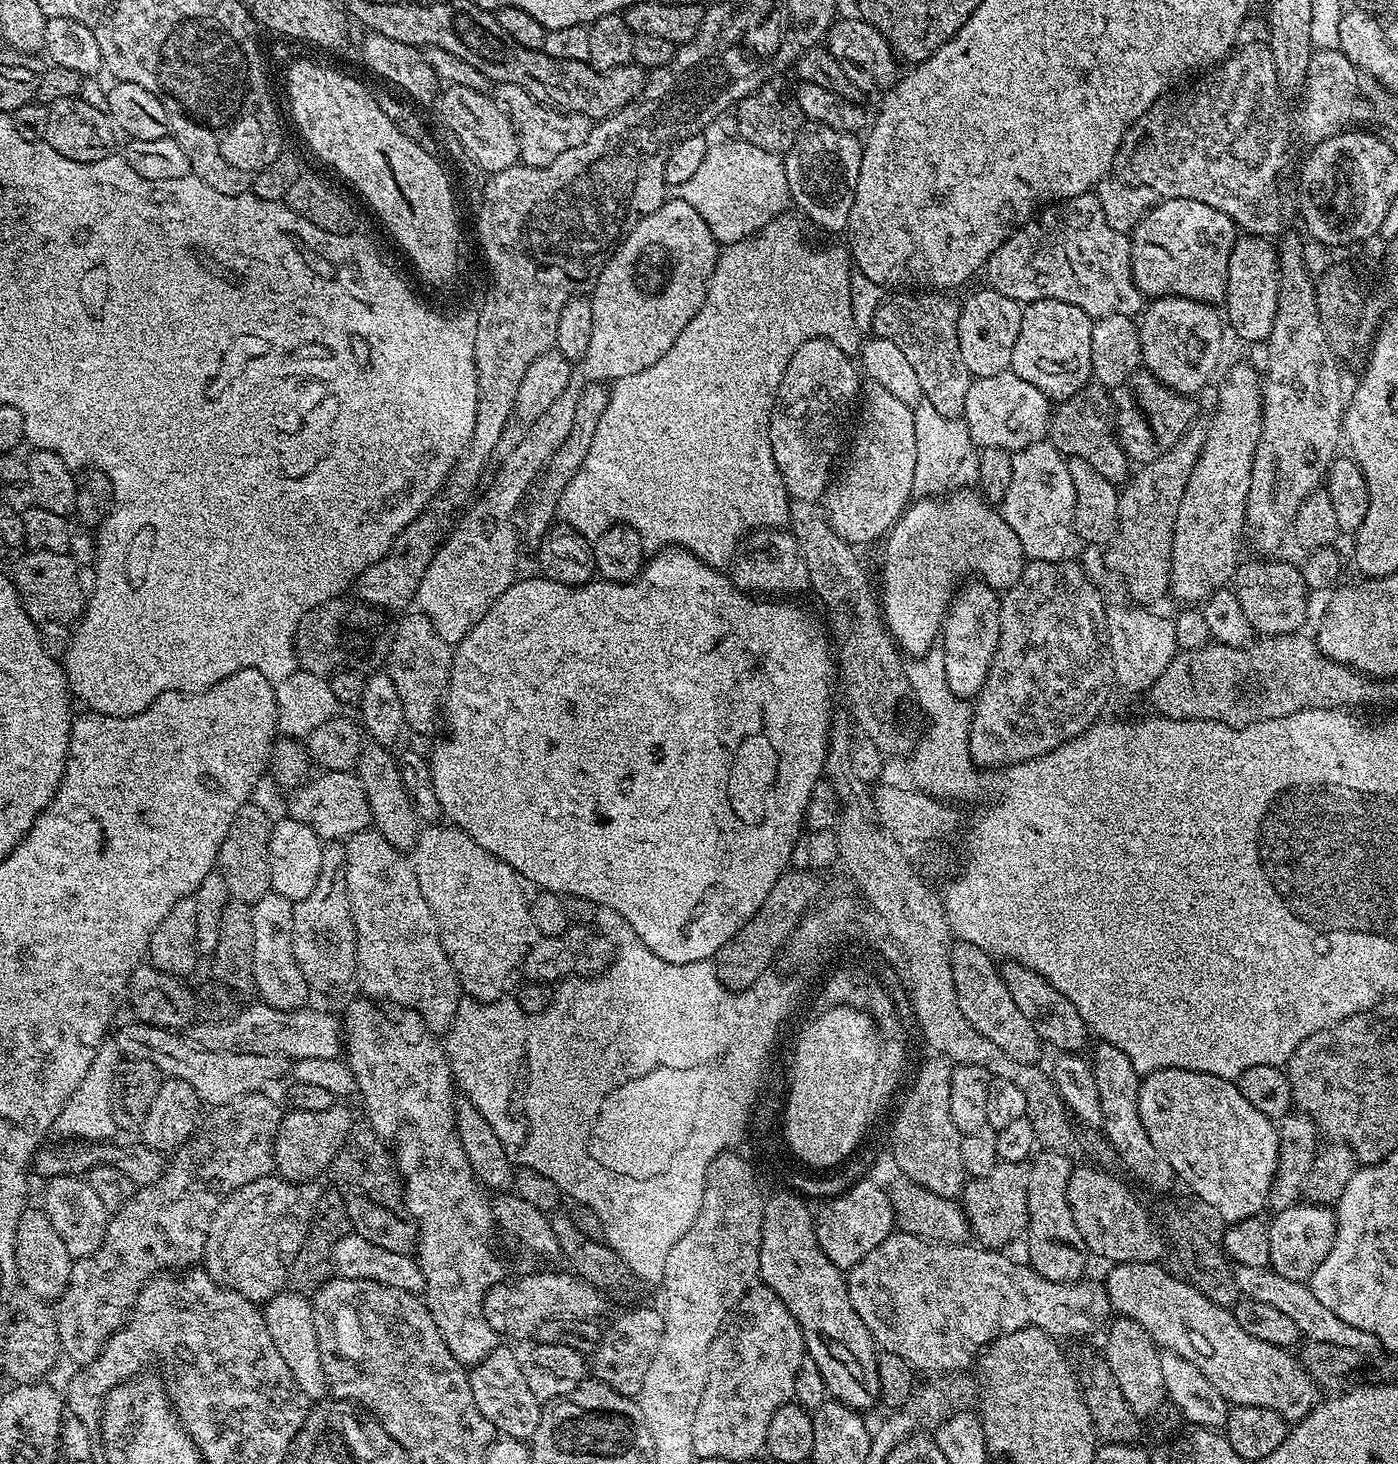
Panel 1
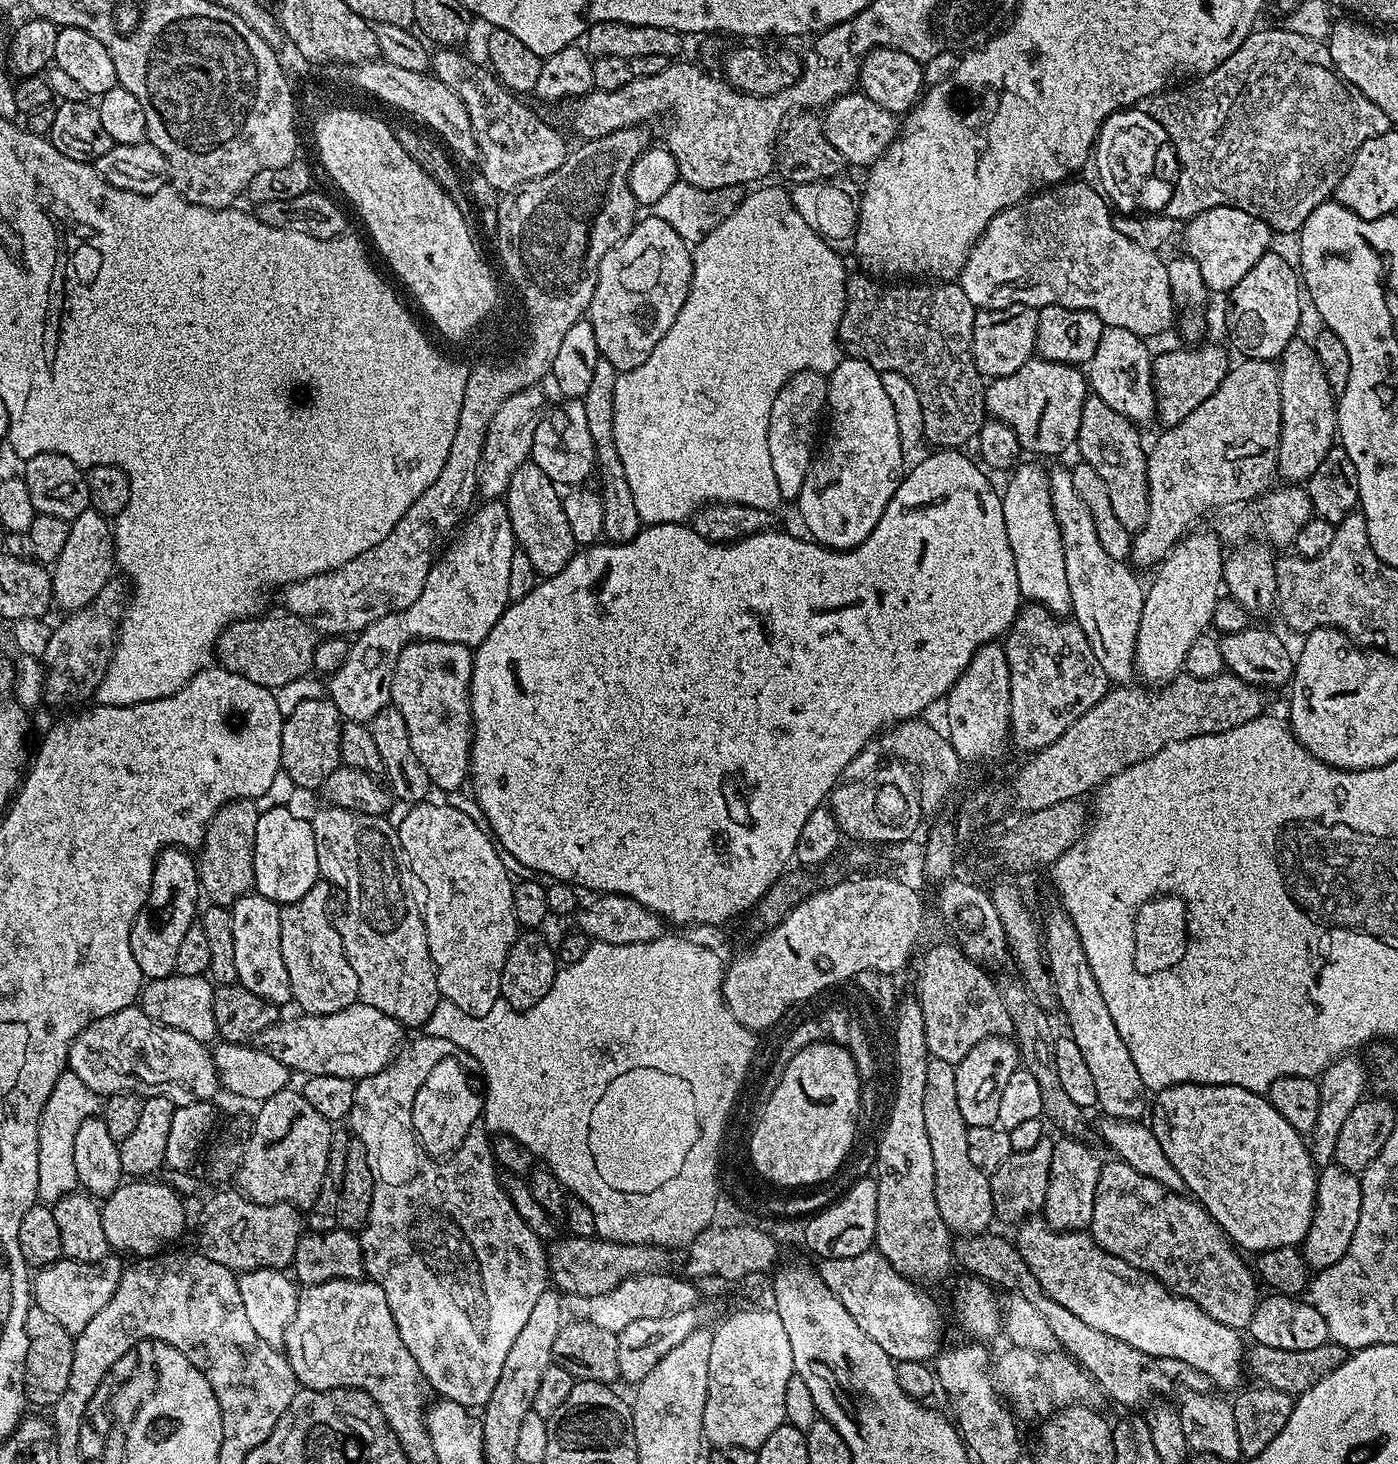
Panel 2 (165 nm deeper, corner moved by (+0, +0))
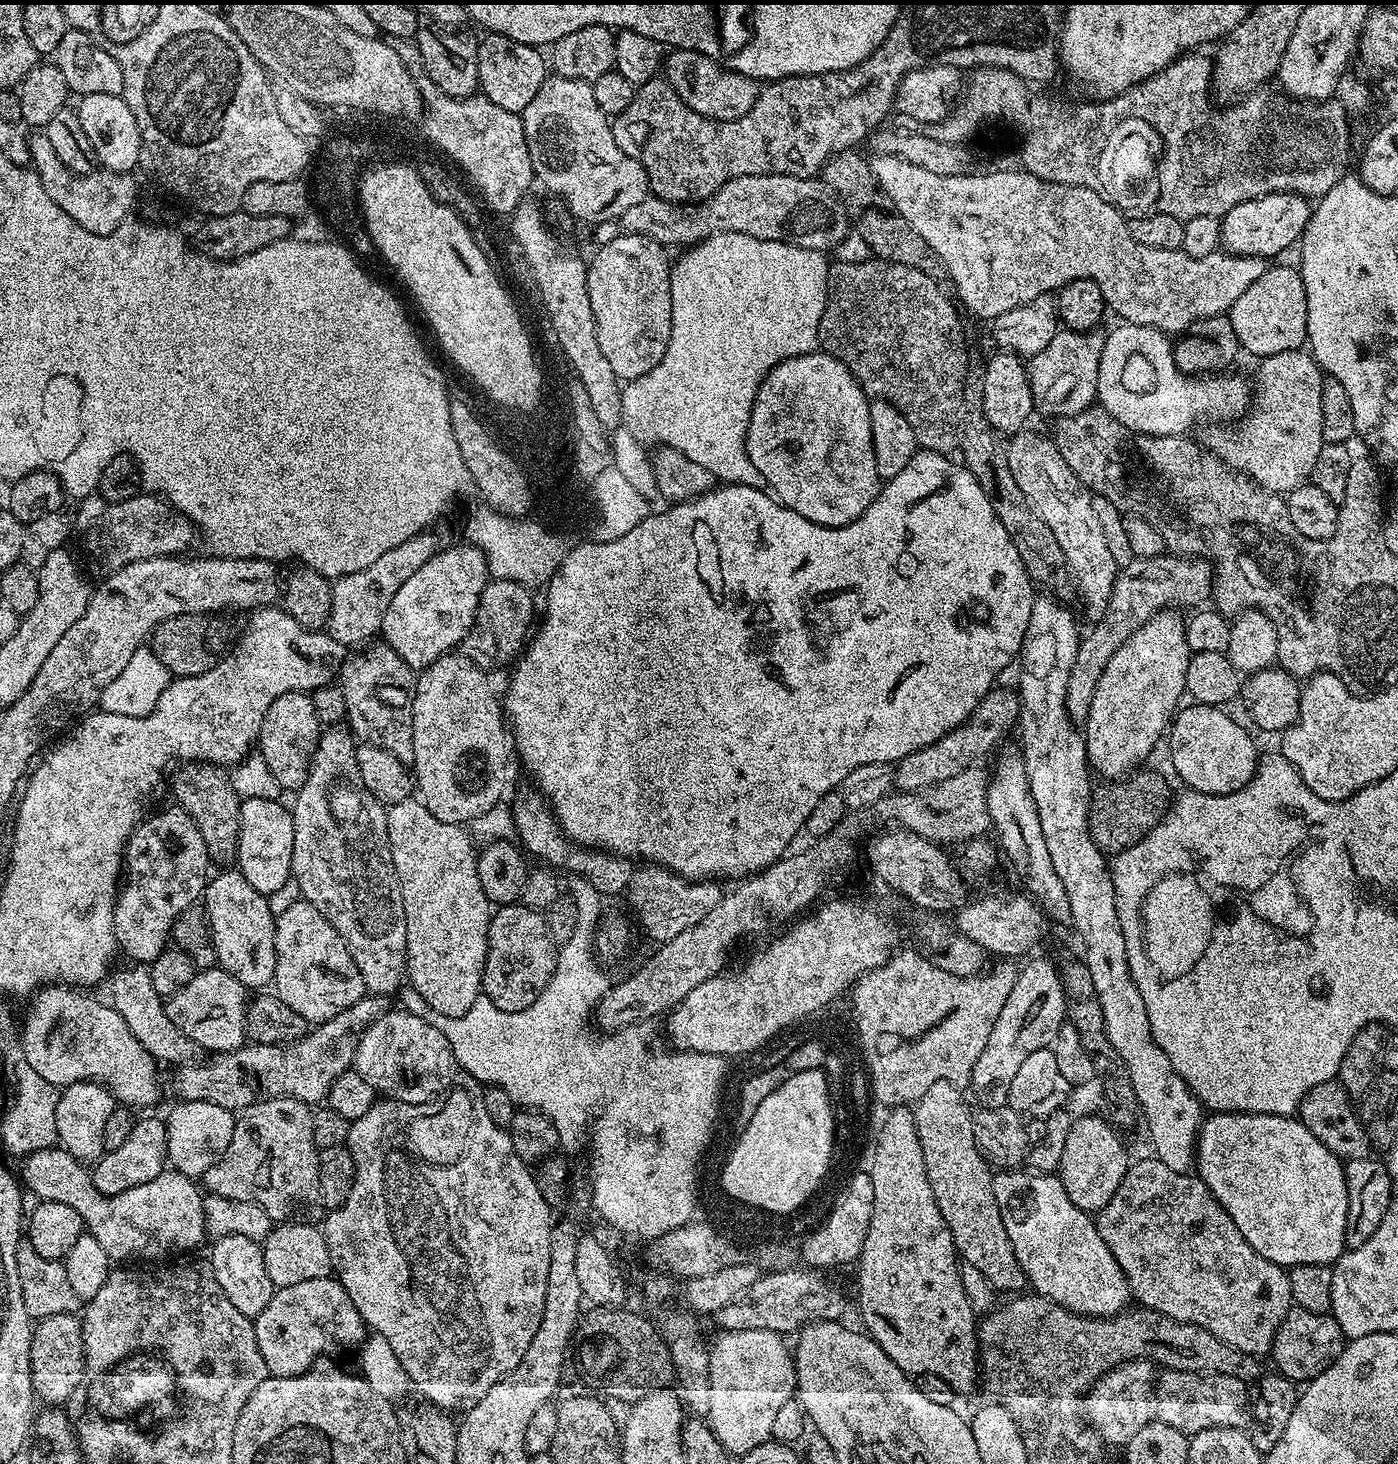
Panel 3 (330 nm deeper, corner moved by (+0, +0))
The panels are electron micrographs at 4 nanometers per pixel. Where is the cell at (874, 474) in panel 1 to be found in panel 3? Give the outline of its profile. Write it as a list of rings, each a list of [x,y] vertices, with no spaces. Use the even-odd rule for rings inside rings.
[[[823,350],[784,360],[768,371],[754,398],[746,454],[771,495],[823,528],[841,528],[857,520],[873,504],[882,487],[874,460],[870,397],[845,364]]]

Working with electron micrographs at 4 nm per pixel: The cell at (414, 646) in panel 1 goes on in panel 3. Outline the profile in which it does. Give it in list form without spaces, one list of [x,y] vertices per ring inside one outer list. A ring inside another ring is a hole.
[[[453,650],[447,656],[438,657],[429,668],[423,669],[416,678],[416,690],[412,693],[412,721],[414,722],[414,762],[411,764],[411,771],[414,773],[414,784],[418,789],[422,802],[434,818],[442,822],[450,822],[461,826],[471,825],[472,821],[478,819],[490,806],[501,803],[504,792],[504,783],[508,780],[508,752],[510,756],[510,732],[506,727],[506,717],[502,711],[502,700],[492,689],[492,684],[488,681],[489,673],[459,651]]]

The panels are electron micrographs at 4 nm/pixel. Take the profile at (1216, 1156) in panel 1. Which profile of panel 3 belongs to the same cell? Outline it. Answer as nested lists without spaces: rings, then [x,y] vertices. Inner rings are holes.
[[[1217,1112],[1209,1115],[1200,1126],[1200,1136],[1196,1140],[1196,1158],[1194,1161],[1195,1175],[1200,1177],[1202,1183],[1208,1187],[1210,1194],[1234,1218],[1234,1226],[1242,1230],[1242,1238],[1254,1246],[1254,1250],[1271,1264],[1279,1264],[1291,1270],[1296,1264],[1326,1264],[1333,1265],[1337,1258],[1346,1251],[1346,1230],[1348,1229],[1348,1190],[1346,1188],[1346,1174],[1344,1173],[1345,1161],[1340,1160],[1306,1126],[1299,1118],[1290,1116],[1275,1116],[1274,1114],[1254,1114],[1253,1112]]]

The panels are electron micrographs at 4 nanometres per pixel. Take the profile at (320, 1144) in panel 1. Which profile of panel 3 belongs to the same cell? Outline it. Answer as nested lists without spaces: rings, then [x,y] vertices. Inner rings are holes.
[[[274,1098],[243,1109],[230,1146],[202,1177],[213,1196],[262,1206],[273,1222],[296,1222],[320,1204],[320,1158],[314,1142],[313,1109],[300,1100]]]

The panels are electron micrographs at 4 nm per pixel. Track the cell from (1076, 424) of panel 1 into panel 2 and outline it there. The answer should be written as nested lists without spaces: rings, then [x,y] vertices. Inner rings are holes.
[[[1089,394],[1082,406],[1082,420],[1078,422],[1078,434],[1076,435],[1075,451],[1080,451],[1079,459],[1083,463],[1094,466],[1094,471],[1106,482],[1106,490],[1110,490],[1110,502],[1114,502],[1114,515],[1118,522],[1126,526],[1126,530],[1135,534],[1139,528],[1146,526],[1146,514],[1148,513],[1148,457],[1146,444],[1140,441],[1141,429],[1131,420],[1118,414],[1114,406],[1102,402],[1095,394]]]

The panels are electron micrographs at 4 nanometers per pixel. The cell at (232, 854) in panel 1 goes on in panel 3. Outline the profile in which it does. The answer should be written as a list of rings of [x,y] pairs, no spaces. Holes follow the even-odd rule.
[[[188,762],[177,768],[180,769],[170,776],[172,792],[176,795],[175,803],[198,826],[208,847],[209,857],[213,861],[221,860],[224,863],[221,865],[231,865],[236,858],[242,799],[234,790],[231,775],[228,775],[223,767],[203,762]]]

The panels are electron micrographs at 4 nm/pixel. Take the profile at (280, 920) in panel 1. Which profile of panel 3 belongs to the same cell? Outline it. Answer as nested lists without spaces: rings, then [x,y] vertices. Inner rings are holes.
[[[220,870],[211,877],[202,897],[202,908],[206,913],[208,931],[212,934],[212,945],[216,951],[216,964],[229,972],[238,982],[242,982],[249,990],[264,990],[272,984],[274,966],[276,965],[276,947],[274,934],[276,933],[276,918],[274,908],[271,908],[269,897],[263,896],[238,870]]]

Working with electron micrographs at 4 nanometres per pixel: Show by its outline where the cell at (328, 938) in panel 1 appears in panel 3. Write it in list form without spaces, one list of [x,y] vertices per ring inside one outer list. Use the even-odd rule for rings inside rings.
[[[296,898],[281,912],[279,909],[275,918],[276,965],[272,984],[276,997],[286,1002],[290,1010],[302,1014],[306,1021],[319,1022],[334,1018],[334,1014],[364,997],[366,989],[346,942],[311,902]]]

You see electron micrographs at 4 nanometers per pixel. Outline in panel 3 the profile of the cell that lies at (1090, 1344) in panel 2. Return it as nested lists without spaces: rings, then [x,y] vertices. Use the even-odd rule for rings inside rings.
[[[1173,1368],[1161,1371],[1158,1376],[1158,1407],[1155,1419],[1182,1430],[1185,1434],[1210,1430],[1211,1428],[1243,1429],[1250,1420],[1250,1388],[1238,1378],[1226,1378],[1222,1374],[1198,1374],[1197,1372],[1179,1372]]]

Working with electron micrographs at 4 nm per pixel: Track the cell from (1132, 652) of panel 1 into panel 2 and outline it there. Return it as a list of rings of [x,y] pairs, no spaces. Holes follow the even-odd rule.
[[[1067,467],[1051,469],[1048,472],[1048,485],[1064,547],[1071,615],[1076,618],[1092,616],[1091,631],[1102,670],[1106,670],[1113,685],[1127,685],[1131,681],[1128,679],[1136,672],[1136,639],[1142,622],[1145,589],[1142,584],[1140,588],[1136,581],[1137,573],[1125,561],[1110,558],[1110,554],[1102,550],[1102,542],[1098,542],[1098,534],[1094,530],[1094,518],[1090,510],[1086,510],[1082,498],[1078,498],[1078,490],[1074,490],[1071,471]]]

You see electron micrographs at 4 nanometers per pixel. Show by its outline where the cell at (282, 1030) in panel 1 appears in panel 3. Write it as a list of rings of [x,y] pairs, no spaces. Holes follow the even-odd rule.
[[[386,1010],[360,1036],[356,1047],[354,1070],[376,1088],[381,1097],[397,1100],[403,1104],[428,1104],[452,1080],[452,1068],[457,1067],[450,1042],[446,1042],[446,1034],[438,1030],[438,1026],[430,1026],[420,1016],[403,1010]]]

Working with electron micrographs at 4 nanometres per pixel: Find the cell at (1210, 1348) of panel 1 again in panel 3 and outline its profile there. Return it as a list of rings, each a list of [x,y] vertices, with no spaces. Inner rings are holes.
[[[1000,1170],[995,1173],[992,1185],[998,1214],[1002,1214],[1002,1226],[1010,1238],[1010,1246],[1014,1246],[1024,1279],[1036,1287],[1033,1289],[1039,1295],[1049,1296],[1055,1304],[1083,1316],[1116,1316],[1129,1307],[1133,1295],[1128,1279],[1122,1274],[1118,1262],[1114,1262],[1110,1246],[1102,1242],[1095,1219],[1070,1202],[1059,1175],[1037,1174],[1031,1170]]]

